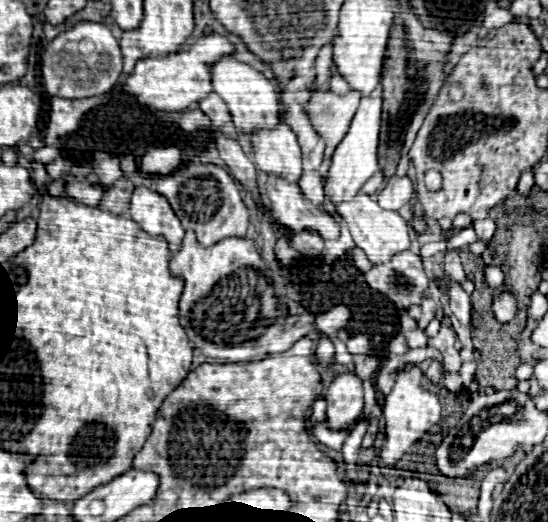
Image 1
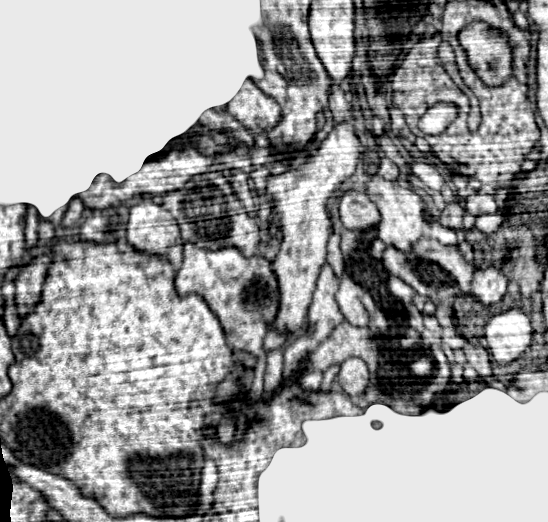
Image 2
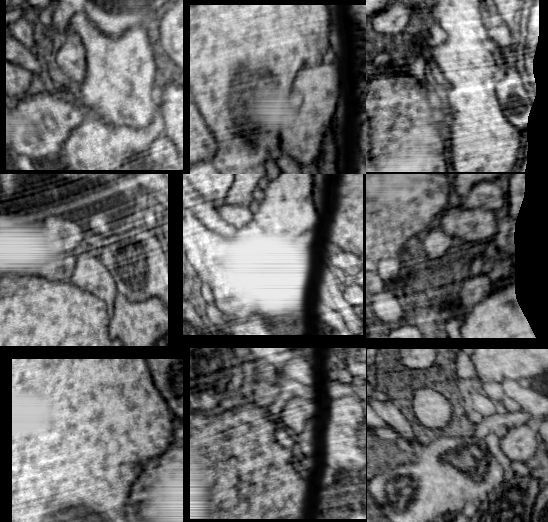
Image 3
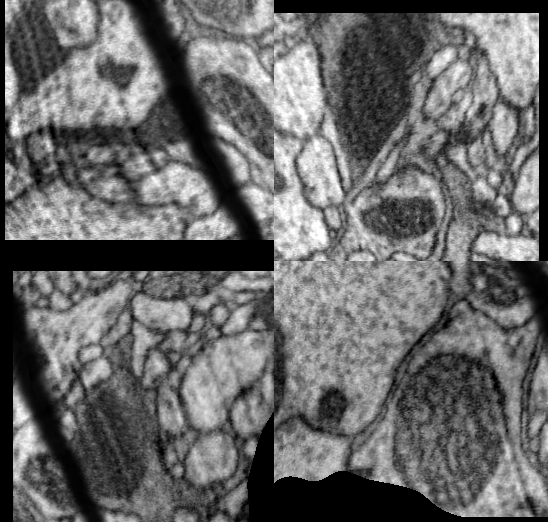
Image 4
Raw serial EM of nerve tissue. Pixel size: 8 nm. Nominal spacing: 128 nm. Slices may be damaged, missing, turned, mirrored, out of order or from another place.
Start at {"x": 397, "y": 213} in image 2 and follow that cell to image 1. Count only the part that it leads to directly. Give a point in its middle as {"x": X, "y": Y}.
{"x": 377, "y": 232}

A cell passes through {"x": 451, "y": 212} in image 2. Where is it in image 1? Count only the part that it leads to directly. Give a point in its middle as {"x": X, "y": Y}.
{"x": 454, "y": 268}

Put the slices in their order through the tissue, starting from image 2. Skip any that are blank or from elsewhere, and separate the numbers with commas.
2, 3, 1, 4

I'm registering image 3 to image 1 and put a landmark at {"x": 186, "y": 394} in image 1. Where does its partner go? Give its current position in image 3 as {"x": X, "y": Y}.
{"x": 168, "y": 459}

